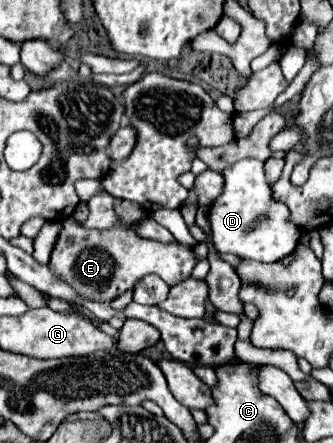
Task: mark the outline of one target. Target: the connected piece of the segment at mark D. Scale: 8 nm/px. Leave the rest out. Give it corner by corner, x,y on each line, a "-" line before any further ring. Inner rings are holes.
248,158
228,166
222,174
224,190
208,208
212,242
216,250
220,254
230,252
260,262
276,262
292,254
292,248
298,242
298,230
292,222
288,222
288,206
282,202
272,202
270,186
264,180
264,164
-
264,214
268,214
268,218
264,218
-
256,218
264,218
264,222
256,226

